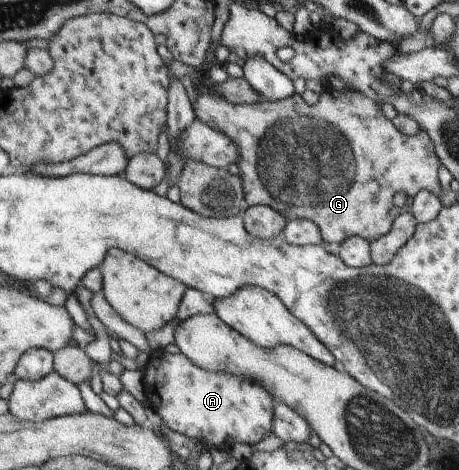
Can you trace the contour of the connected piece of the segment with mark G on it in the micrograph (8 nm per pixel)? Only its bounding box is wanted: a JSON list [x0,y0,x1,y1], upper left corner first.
[194,72,441,244]

